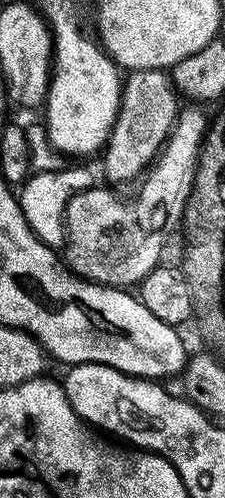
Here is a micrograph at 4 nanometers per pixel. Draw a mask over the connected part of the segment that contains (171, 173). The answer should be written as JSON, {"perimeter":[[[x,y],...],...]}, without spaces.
{"perimeter":[[[188,106],[192,107],[185,111],[183,108],[177,114],[176,126],[168,134],[159,155],[147,168],[139,184],[140,192],[133,199],[115,195],[111,186],[97,185],[79,191],[68,203],[64,214],[66,242],[63,244],[62,258],[73,275],[104,287],[132,289],[155,267],[161,266],[164,234],[172,222],[175,224],[181,218],[195,177],[200,147],[208,131],[209,116],[204,115],[200,108],[203,106]]]}

